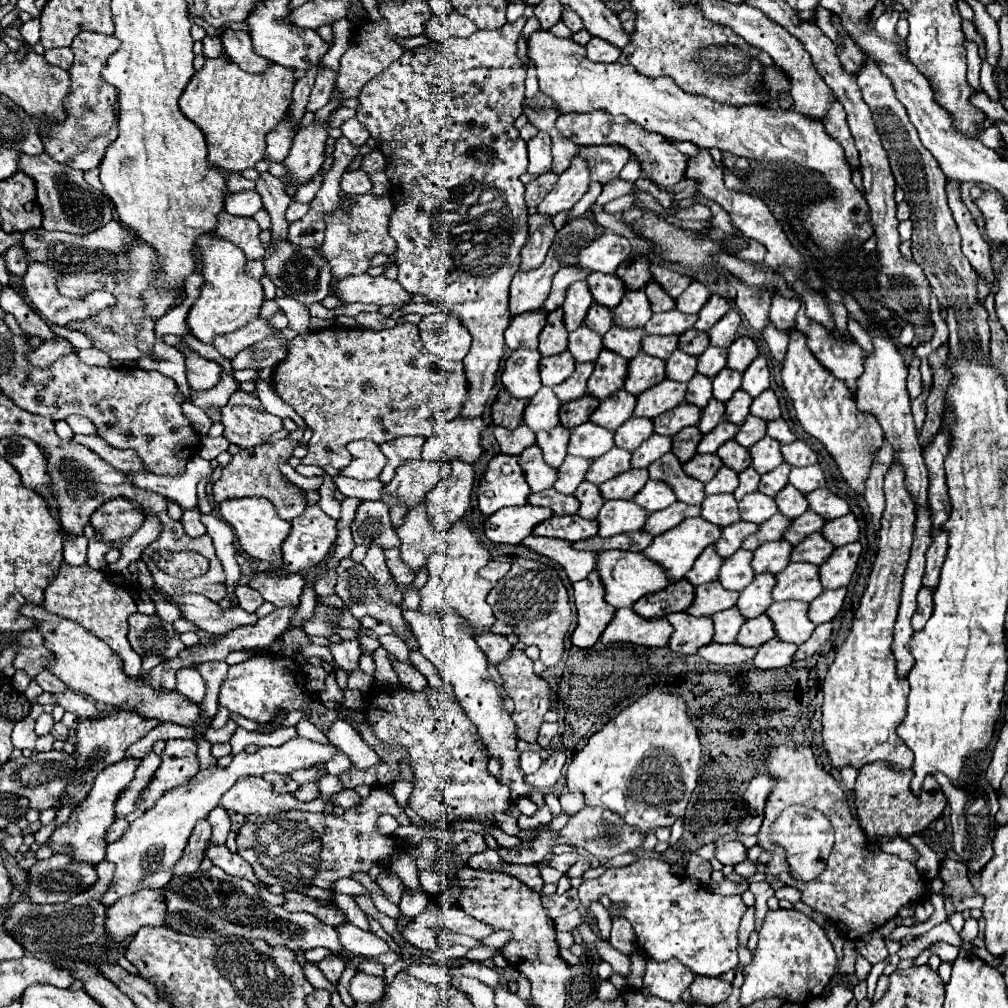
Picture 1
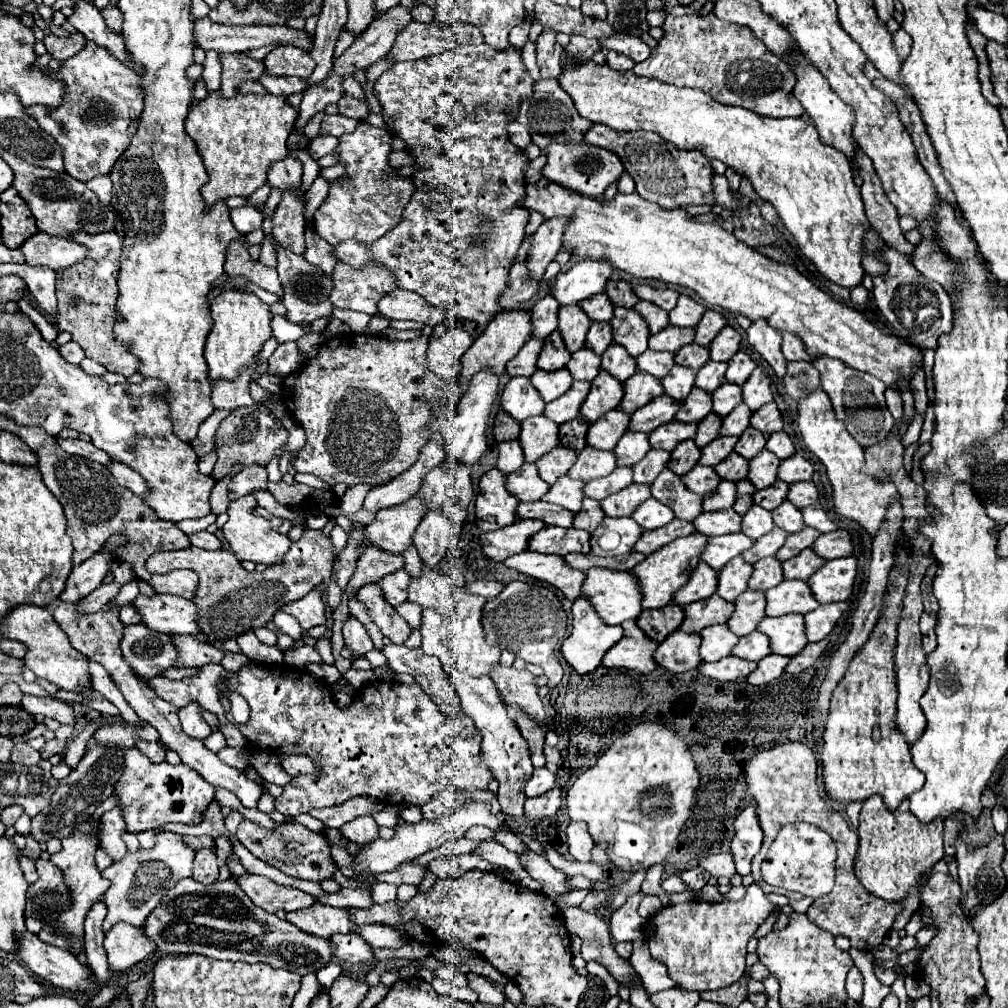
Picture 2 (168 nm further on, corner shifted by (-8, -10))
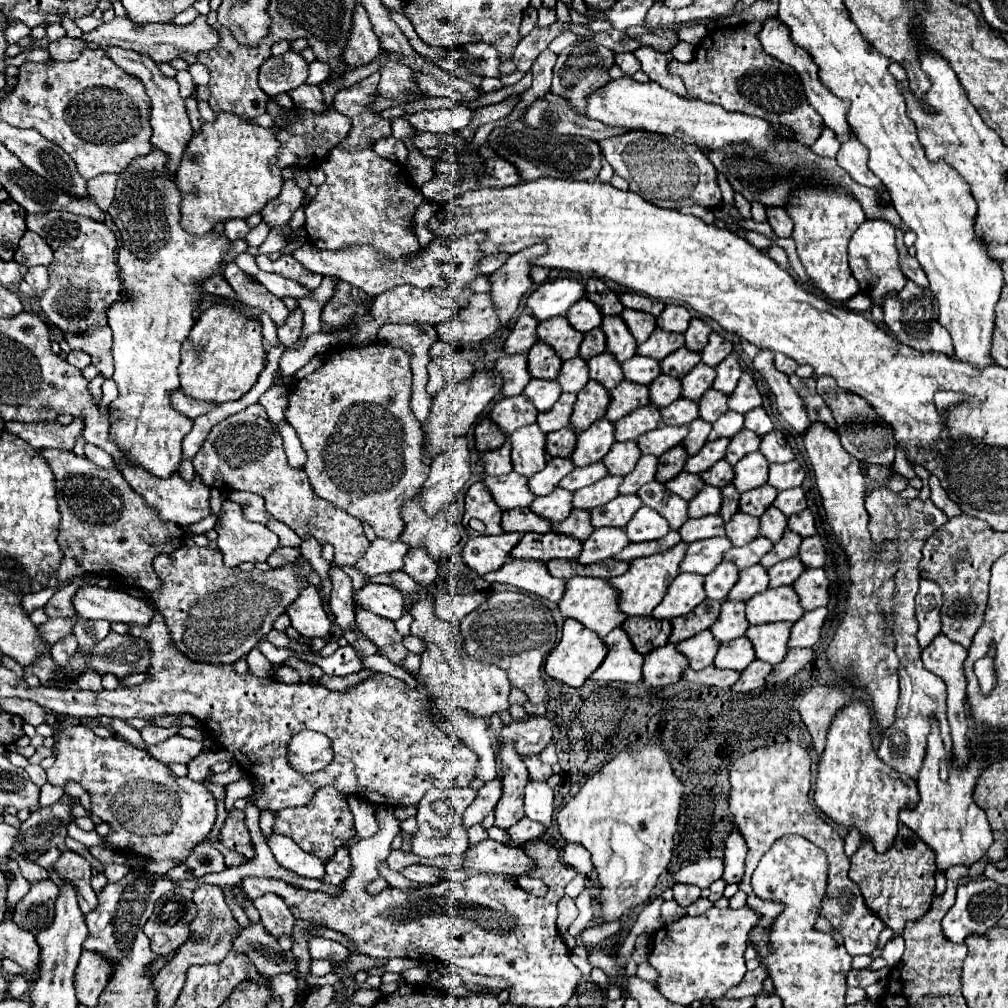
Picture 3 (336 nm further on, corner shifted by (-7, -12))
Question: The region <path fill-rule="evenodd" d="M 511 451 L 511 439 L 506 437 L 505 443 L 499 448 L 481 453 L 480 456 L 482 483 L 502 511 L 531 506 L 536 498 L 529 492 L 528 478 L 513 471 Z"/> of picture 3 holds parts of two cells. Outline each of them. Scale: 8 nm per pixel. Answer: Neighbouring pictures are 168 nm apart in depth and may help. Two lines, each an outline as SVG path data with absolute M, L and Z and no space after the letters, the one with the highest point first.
M506 437L503 443L496 450L490 450L481 453L480 465L483 469L483 475L489 476L503 476L513 471L511 463L511 439Z
M515 471L497 477L483 475L482 483L502 511L531 506L536 498L529 492L528 478L520 476Z

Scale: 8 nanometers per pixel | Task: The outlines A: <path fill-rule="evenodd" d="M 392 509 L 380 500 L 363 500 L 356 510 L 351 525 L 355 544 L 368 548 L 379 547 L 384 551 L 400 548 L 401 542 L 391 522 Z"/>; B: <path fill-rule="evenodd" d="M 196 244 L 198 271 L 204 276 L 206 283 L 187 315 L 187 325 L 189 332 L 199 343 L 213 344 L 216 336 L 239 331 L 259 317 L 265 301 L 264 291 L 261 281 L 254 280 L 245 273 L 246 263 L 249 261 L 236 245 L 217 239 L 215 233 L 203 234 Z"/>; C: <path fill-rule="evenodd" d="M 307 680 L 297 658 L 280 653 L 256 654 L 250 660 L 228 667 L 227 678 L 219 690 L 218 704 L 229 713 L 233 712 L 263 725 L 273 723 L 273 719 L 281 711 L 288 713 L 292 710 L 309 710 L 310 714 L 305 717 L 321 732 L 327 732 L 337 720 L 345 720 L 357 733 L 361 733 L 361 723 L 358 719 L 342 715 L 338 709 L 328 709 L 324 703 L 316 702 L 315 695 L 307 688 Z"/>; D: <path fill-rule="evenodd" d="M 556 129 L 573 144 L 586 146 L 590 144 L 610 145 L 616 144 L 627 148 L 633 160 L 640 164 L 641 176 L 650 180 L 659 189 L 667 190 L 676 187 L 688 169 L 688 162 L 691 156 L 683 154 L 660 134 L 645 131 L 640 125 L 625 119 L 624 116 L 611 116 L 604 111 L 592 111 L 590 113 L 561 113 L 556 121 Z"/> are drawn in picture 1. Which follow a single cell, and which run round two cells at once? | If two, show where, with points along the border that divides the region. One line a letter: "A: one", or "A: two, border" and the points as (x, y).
A: one
B: one
C: one
D: one

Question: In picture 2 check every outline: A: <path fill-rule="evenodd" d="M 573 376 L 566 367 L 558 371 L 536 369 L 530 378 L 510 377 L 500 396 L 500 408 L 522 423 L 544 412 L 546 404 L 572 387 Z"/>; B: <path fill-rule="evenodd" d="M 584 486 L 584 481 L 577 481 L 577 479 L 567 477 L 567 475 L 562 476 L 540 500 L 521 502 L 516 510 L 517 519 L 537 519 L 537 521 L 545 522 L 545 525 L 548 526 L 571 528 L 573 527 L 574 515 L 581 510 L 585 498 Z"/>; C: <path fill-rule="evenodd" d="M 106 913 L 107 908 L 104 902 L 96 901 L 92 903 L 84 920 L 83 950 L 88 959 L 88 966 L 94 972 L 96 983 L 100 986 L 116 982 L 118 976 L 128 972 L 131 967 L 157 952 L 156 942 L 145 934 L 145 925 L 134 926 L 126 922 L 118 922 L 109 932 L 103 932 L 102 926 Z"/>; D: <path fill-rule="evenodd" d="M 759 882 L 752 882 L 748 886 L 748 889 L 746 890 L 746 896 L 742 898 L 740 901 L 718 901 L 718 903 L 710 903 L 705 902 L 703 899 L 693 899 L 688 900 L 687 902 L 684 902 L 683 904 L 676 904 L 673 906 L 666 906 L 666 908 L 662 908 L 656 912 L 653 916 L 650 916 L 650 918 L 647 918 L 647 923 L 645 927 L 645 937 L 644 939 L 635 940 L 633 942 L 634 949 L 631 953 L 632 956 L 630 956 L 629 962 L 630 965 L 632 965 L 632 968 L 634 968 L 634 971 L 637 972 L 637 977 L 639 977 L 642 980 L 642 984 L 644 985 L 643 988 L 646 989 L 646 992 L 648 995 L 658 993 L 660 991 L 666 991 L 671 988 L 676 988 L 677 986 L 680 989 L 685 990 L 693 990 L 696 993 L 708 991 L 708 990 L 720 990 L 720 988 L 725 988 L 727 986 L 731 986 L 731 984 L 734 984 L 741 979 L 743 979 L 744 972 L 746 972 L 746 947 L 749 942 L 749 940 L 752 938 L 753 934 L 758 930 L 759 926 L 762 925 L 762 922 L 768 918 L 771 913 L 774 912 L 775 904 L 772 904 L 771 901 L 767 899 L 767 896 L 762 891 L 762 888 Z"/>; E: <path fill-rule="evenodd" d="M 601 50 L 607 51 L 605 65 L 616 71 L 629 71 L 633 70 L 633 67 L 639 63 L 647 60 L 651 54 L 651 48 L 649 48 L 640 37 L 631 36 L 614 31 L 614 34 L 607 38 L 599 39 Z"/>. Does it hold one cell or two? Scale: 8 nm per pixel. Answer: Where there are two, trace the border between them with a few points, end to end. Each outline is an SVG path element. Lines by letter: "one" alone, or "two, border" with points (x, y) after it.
A: two, border (530, 378), (529, 381), (533, 387), (547, 402)
B: two, border (540, 499), (563, 506), (574, 513)
C: two, border (105, 933), (102, 944), (107, 964), (117, 976)
D: two, border (644, 939), (649, 953), (667, 968), (668, 975), (678, 985)
E: two, border (607, 51), (612, 49), (623, 53), (637, 62)

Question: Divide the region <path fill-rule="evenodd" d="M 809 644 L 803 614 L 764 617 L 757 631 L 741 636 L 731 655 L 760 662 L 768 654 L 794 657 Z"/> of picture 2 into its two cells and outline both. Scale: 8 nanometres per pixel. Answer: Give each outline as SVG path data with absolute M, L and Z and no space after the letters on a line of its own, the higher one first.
M790 613L784 616L764 617L757 631L768 636L773 654L794 657L809 644L803 614Z
M759 631L741 636L740 641L733 646L731 655L744 660L760 662L762 658L772 653L768 636Z

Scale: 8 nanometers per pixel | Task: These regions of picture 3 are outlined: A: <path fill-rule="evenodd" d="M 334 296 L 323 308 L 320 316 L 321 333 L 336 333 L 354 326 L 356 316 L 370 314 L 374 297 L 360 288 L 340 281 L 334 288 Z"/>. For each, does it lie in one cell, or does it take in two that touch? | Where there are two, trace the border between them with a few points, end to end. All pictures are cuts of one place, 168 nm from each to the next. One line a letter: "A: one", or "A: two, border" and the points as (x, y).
A: one

